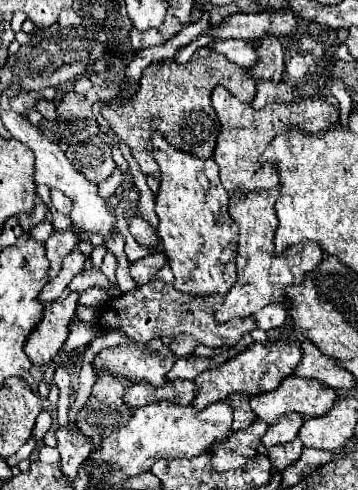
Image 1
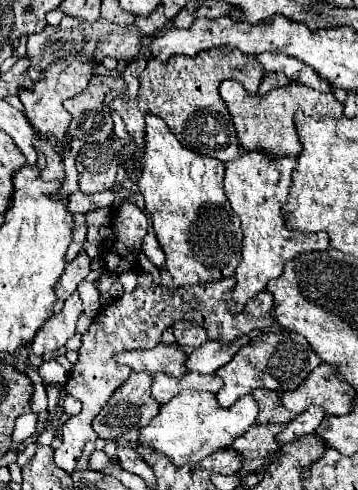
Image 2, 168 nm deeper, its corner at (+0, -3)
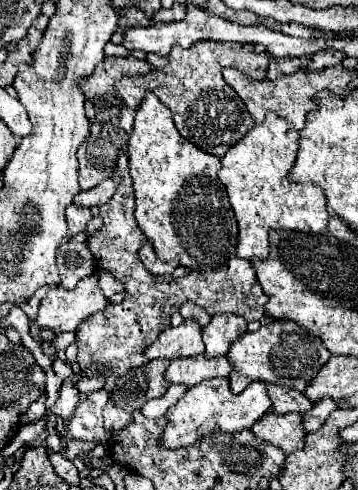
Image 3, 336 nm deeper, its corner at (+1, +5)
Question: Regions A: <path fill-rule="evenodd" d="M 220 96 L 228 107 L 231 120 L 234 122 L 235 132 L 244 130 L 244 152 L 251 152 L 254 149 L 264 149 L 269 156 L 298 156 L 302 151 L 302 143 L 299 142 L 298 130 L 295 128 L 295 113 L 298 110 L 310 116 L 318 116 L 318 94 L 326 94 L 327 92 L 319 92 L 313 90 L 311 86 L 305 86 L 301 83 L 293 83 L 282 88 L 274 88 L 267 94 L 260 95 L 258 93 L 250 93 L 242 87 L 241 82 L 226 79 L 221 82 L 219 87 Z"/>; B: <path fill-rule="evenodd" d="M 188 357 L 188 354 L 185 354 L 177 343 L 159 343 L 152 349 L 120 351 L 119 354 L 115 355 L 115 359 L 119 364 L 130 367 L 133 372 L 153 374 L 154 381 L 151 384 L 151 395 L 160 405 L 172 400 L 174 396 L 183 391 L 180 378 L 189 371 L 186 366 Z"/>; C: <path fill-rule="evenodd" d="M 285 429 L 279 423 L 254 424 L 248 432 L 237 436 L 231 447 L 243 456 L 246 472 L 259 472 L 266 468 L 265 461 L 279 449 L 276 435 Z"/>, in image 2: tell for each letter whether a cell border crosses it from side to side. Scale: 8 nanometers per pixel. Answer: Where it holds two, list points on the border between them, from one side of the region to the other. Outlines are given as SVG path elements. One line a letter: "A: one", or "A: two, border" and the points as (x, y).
A: one
B: two, border (153, 375), (162, 372), (179, 378)
C: one

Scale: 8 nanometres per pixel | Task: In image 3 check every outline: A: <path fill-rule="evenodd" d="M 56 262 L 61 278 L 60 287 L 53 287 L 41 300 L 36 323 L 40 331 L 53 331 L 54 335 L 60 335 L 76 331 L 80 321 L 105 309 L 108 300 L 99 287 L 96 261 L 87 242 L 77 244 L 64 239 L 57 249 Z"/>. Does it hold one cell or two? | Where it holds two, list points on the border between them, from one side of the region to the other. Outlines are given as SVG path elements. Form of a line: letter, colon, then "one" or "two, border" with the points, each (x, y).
A: two, border (96, 273), (83, 277), (71, 289), (60, 287)

